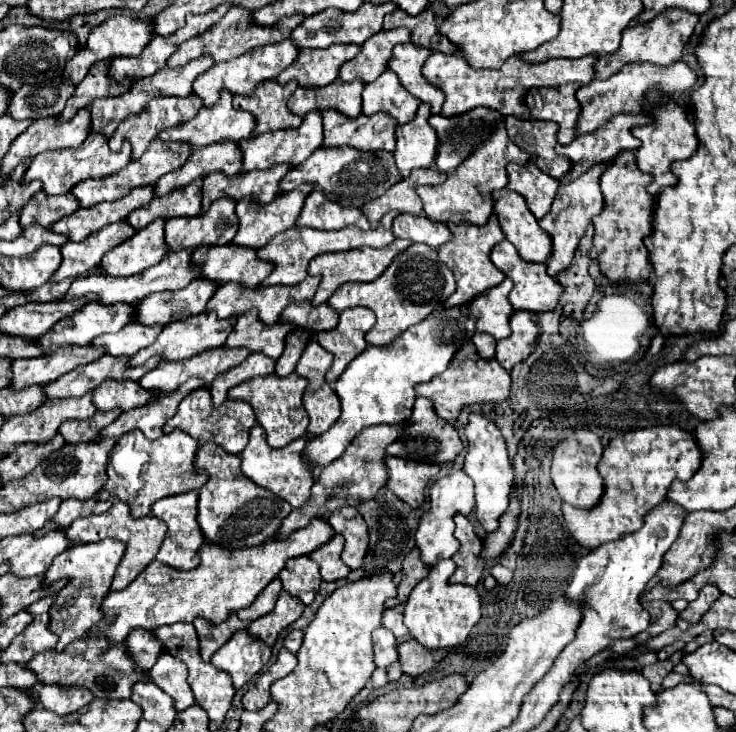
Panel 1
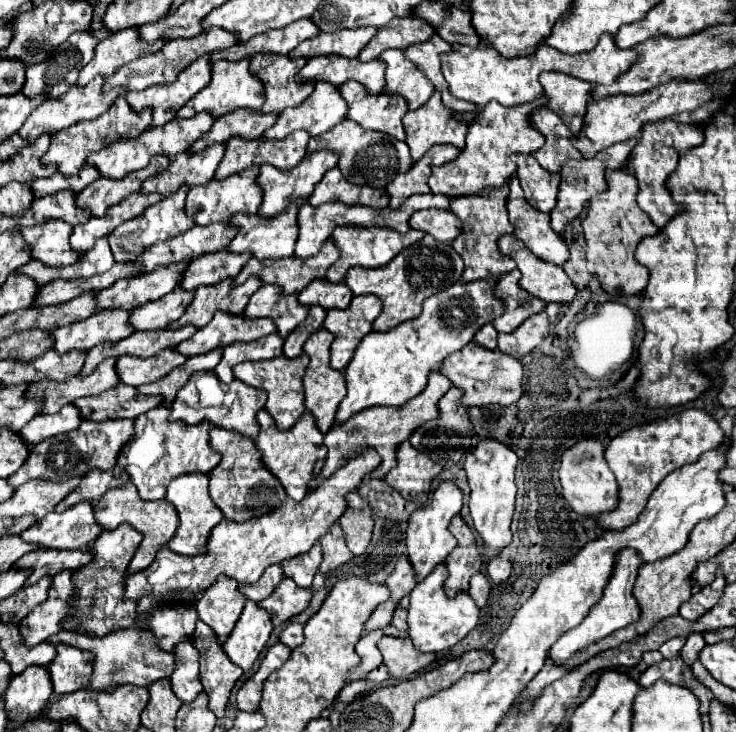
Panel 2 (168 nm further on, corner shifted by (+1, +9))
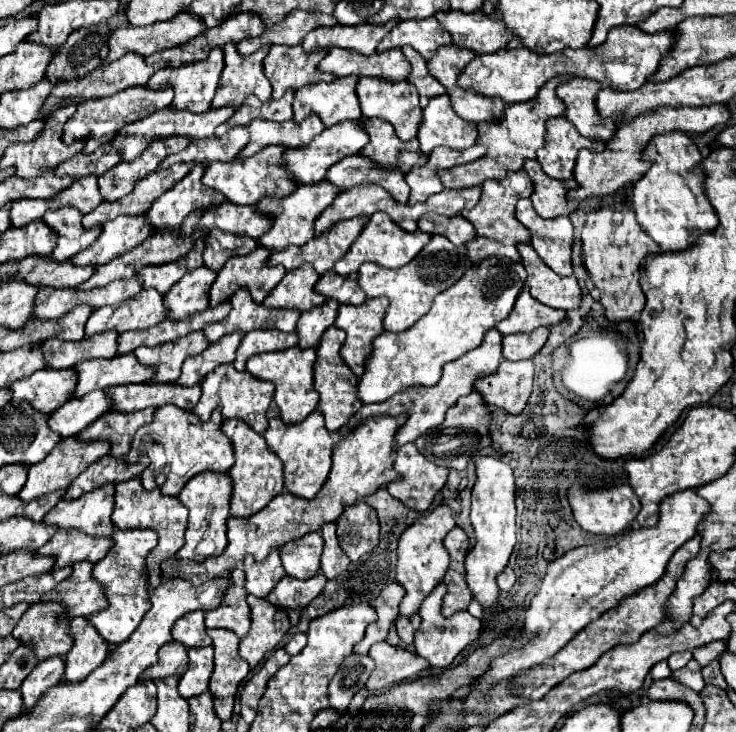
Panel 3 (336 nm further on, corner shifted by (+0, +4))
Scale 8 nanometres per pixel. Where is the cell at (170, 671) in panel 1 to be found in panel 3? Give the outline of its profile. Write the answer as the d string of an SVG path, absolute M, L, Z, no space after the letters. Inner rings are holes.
M213 646L209 648L191 648L189 650L189 670L181 676L179 694L189 700L207 692L209 678L213 672Z

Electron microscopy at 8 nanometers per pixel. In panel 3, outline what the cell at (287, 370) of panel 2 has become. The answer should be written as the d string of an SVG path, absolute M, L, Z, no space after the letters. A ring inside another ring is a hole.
M293 346L289 350L281 350L281 352L265 352L265 354L257 354L251 356L247 360L247 370L261 378L267 380L275 386L275 404L281 410L281 418L287 424L297 424L303 422L319 404L319 394L313 386L313 364L317 360L317 350L315 348L307 348L301 350L299 346Z

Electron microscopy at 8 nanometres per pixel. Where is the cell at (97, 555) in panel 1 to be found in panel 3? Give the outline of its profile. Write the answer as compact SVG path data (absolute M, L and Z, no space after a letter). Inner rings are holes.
M115 530L113 540L115 540L115 546L93 568L93 578L105 586L107 600L109 600L109 608L105 608L97 616L93 616L93 624L107 642L119 644L133 634L133 630L141 622L141 616L145 616L145 612L151 608L149 592L147 592L145 558L157 546L157 532L153 532L153 530L131 530L131 532Z

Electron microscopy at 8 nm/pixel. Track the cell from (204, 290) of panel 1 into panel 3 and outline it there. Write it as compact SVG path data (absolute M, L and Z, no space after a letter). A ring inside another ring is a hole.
M213 230L209 232L207 240L205 240L205 264L213 270L221 270L221 266L235 254L243 256L247 252L253 252L255 248L255 240L245 236L245 234L231 234L231 232L223 232L223 230Z

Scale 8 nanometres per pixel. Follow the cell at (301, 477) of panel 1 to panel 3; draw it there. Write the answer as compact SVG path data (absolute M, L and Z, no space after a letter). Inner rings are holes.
M271 404L267 410L269 428L265 432L265 440L269 448L283 460L283 476L285 476L285 490L295 496L311 500L321 486L325 484L329 470L331 470L331 454L333 454L333 440L325 428L323 414L315 410L309 414L309 420L301 424L285 424L277 412L277 406Z

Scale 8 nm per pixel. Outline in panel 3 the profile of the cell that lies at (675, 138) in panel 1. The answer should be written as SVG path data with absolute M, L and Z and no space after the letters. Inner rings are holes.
M667 132L667 134L655 136L645 148L643 156L645 160L651 160L653 166L633 186L631 208L637 216L637 222L645 230L645 234L651 236L659 244L661 252L687 250L697 242L701 234L713 232L717 228L717 214L705 192L707 176L703 170L695 172L695 166L701 164L703 156L699 148L695 146L695 142L683 132ZM689 170L693 170L693 174L697 174L701 182L699 186L693 186L693 190L687 190ZM645 186L657 186L657 188L645 188Z

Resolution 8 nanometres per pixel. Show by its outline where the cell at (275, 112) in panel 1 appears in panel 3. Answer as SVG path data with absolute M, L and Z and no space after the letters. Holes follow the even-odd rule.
M301 44L297 46L271 46L265 58L265 76L273 84L273 98L281 98L287 88L301 88L327 80L327 74L321 72L319 60L325 56L321 52L305 52Z

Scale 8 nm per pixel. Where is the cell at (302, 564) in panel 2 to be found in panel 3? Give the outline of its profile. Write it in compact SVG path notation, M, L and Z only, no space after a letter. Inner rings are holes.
M309 532L307 536L301 536L299 540L285 544L285 548L281 548L281 560L285 572L297 580L315 576L319 572L321 550L323 540L317 532Z

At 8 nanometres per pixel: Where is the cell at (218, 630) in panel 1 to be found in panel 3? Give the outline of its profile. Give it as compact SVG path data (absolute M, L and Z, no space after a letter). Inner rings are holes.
M235 568L231 572L231 580L233 588L229 588L219 608L205 614L205 626L227 628L233 630L239 638L243 638L251 626L251 610L247 604L247 590L245 590L245 572L241 568Z

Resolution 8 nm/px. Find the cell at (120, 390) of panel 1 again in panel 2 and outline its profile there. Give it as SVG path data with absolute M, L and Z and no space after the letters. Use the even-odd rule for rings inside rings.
M168 349L152 359L130 359L130 355L124 355L116 363L118 379L130 387L138 387L144 383L154 383L168 375L172 369L180 367L184 363L184 355L176 355L176 351Z

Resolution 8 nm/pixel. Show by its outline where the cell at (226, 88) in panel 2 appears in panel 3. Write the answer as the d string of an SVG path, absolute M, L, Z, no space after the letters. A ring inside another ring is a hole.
M225 44L225 68L221 74L219 88L213 98L213 108L221 106L235 106L239 108L243 100L251 94L255 94L261 100L269 100L273 86L263 74L263 58L267 56L271 44L263 46L261 50L253 52L251 56L241 56L237 52L237 44Z

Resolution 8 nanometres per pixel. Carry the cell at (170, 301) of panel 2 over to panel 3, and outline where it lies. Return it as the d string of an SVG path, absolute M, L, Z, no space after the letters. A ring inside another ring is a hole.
M201 266L181 278L167 294L165 306L169 308L171 320L183 320L195 312L203 312L209 306L209 288L215 282L217 272Z

